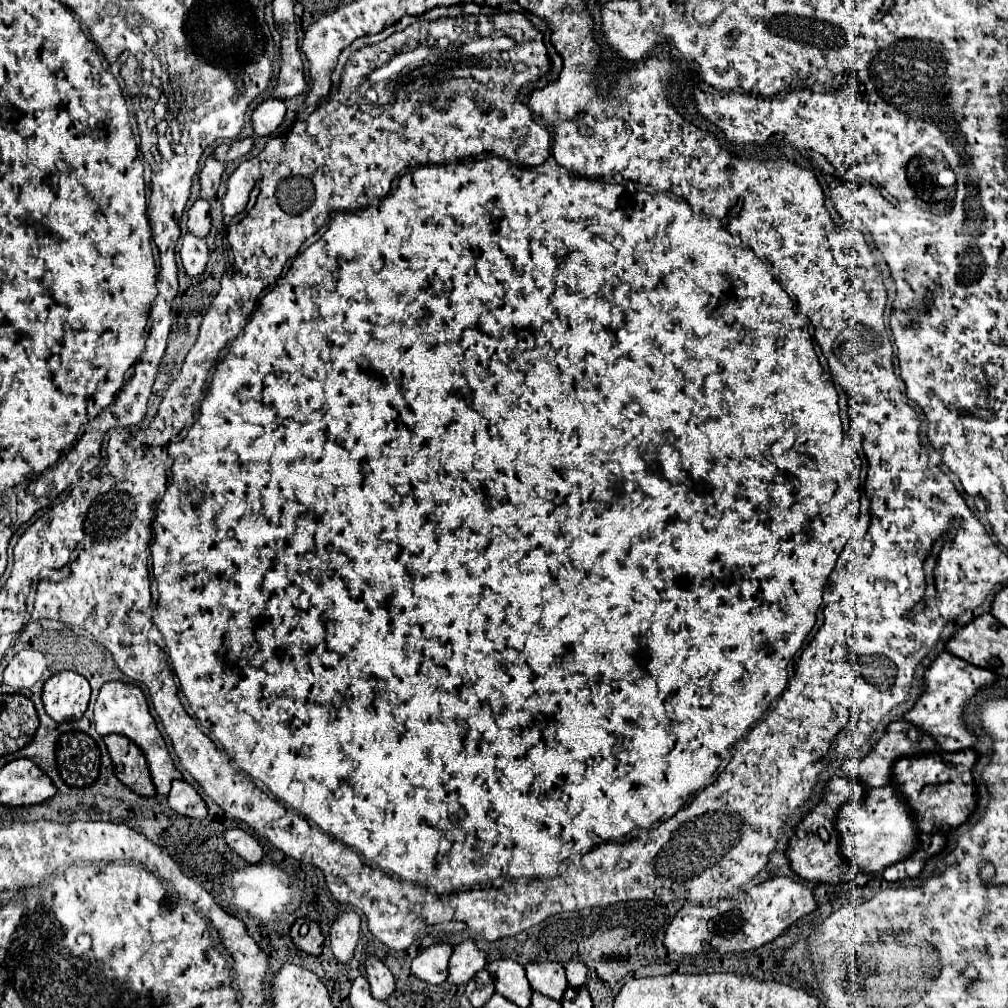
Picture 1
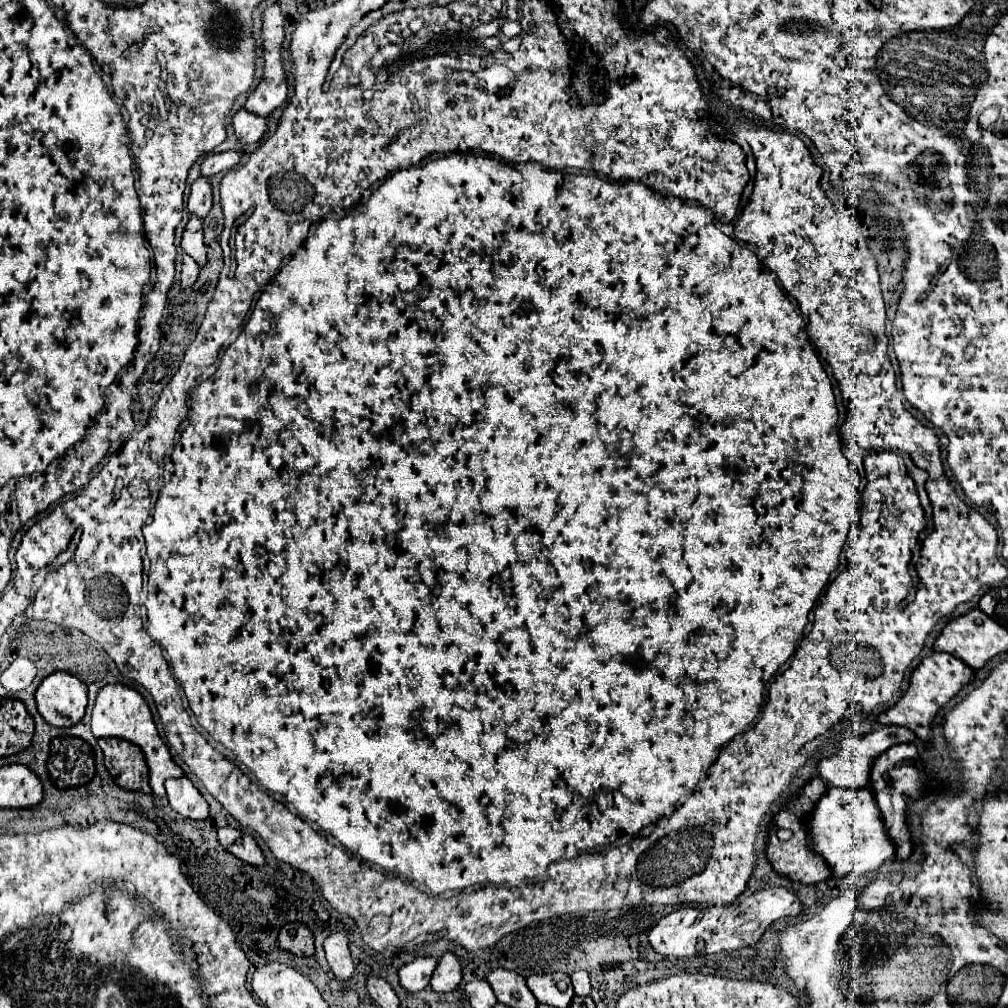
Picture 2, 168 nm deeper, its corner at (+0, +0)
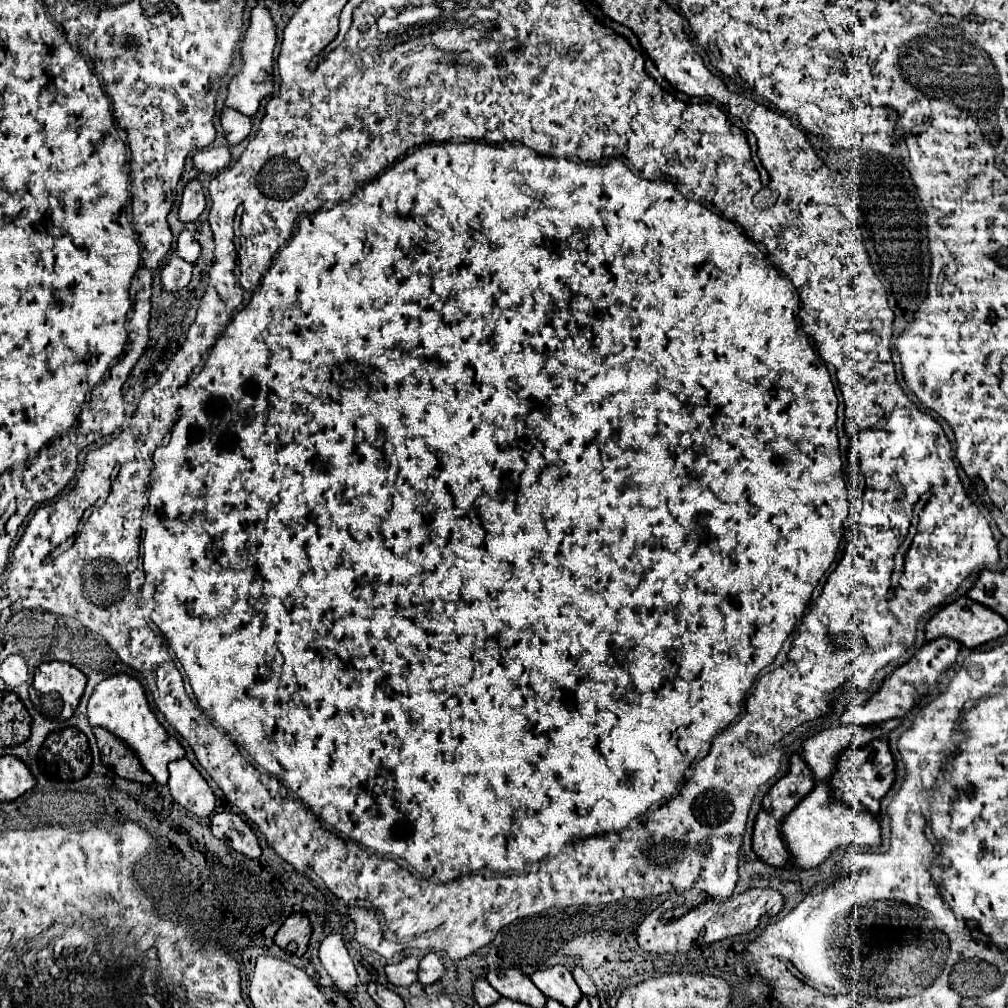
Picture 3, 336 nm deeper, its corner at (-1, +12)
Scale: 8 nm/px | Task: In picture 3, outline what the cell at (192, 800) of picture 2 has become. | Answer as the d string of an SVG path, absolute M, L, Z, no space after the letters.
M188 758L174 760L168 764L170 778L168 788L172 798L196 816L212 816L216 806L216 796L202 774L190 764Z

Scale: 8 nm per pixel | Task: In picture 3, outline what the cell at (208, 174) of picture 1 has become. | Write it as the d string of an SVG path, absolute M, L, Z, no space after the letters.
M192 180L186 184L184 194L182 194L182 202L180 202L180 220L182 222L194 222L206 208L206 198L202 192L202 184L198 180Z

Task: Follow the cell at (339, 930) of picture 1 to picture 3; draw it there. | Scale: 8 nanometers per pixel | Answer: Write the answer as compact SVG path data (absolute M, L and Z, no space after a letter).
M330 934L320 944L318 956L320 956L320 962L326 968L328 976L332 978L332 984L344 994L354 994L356 992L356 970L348 956L348 950L342 942L342 936Z

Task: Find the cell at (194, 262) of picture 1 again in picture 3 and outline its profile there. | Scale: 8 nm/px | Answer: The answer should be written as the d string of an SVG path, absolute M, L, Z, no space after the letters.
M172 254L160 272L160 282L162 282L164 292L176 292L176 290L188 286L192 268L194 268L192 264L186 264L184 260L178 260L178 256Z

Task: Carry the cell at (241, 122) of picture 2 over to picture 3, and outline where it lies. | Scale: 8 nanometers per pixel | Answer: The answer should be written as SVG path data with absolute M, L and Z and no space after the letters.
M222 108L220 122L222 122L222 128L226 132L226 140L230 144L240 144L252 128L252 118L242 116L240 112L234 112L232 108Z

